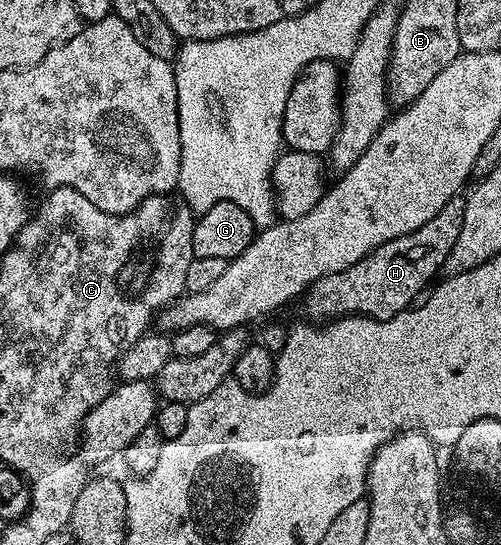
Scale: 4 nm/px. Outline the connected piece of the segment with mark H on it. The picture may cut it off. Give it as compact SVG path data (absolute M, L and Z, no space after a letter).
M459 196L448 200L448 204L444 204L444 208L440 208L437 216L428 220L428 224L416 228L416 232L408 232L396 240L388 240L384 244L380 244L369 254L365 254L359 262L352 264L352 268L344 268L344 272L332 272L332 276L324 276L320 280L316 280L310 285L304 298L307 316L314 318L310 320L322 320L318 318L333 320L351 314L359 314L361 318L391 318L401 310L409 310L417 299L414 297L418 293L421 295L431 285L430 280L434 273L445 267L446 257L449 256L456 244L456 236L460 236L460 224L464 220L465 207L465 197Z

